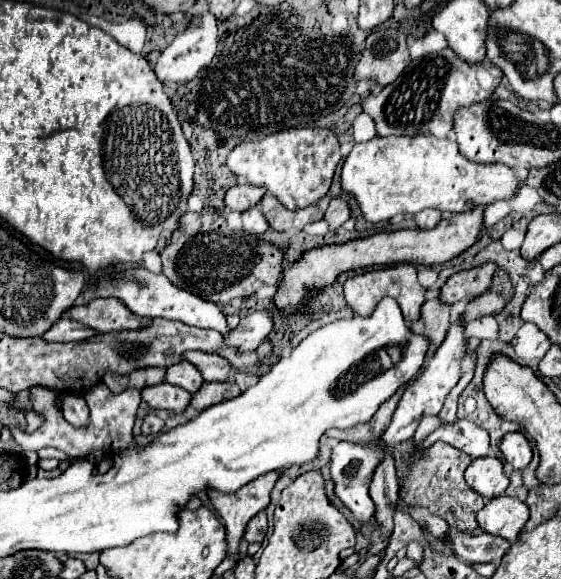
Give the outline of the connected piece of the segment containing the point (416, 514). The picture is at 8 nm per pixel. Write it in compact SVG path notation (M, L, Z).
M399 502L397 508L399 508L399 506L405 506L405 510L411 514L411 518L417 520L423 528L427 528L433 536L437 536L437 538L443 538L443 536L445 536L445 532L447 532L447 522L441 520L439 516L431 516L429 512L423 512L423 508L411 508L411 506L403 504L403 502Z

